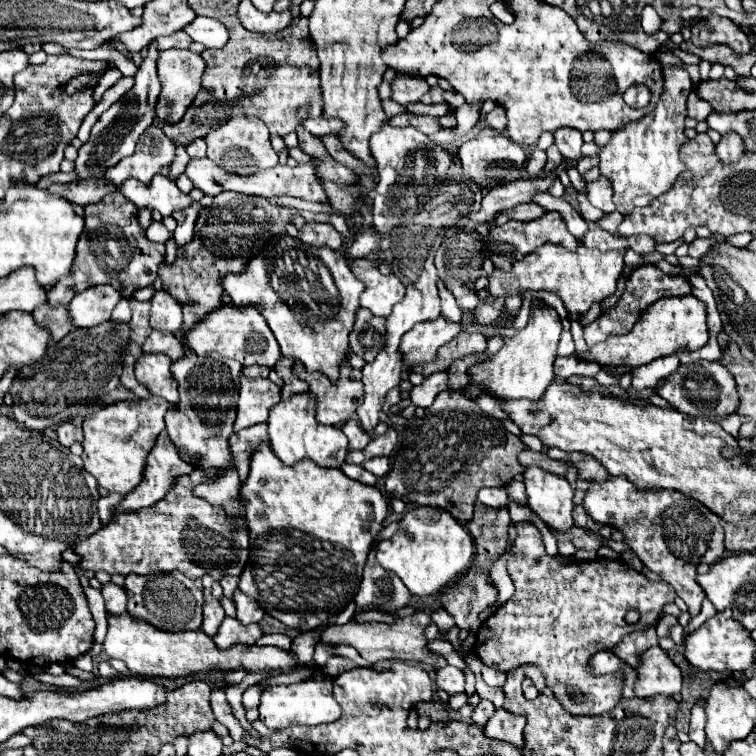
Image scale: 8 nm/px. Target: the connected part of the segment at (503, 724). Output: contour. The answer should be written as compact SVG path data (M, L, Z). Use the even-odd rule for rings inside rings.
M499 708L495 716L485 724L483 732L489 734L491 738L499 738L503 742L511 742L513 746L523 748L523 728L525 728L525 716L517 714L511 716Z

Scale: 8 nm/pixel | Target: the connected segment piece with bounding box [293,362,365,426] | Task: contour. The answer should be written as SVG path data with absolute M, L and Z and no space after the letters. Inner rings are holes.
M301 362L293 364L293 374L301 380L305 380L311 388L311 392L317 398L317 422L327 426L341 426L347 420L351 420L363 404L363 382L361 382L361 370L353 368L351 364L341 366L341 378L337 384L333 384L325 374L321 372L305 372Z

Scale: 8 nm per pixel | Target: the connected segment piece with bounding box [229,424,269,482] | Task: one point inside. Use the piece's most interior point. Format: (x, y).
(242, 443)

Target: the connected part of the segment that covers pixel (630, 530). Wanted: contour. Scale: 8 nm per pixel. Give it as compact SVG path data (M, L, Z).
M611 476L603 484L591 484L585 502L587 514L599 526L621 528L625 544L641 558L641 562L671 584L679 598L689 606L689 614L697 616L705 592L697 584L697 564L717 562L725 554L723 520L709 508L681 492L637 490L625 476Z

